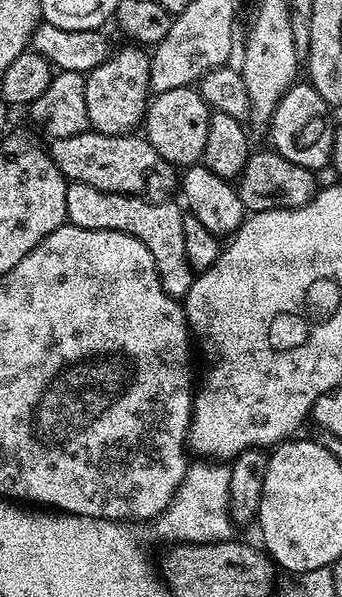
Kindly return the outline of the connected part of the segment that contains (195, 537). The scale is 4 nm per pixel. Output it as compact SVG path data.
M198 461L198 464L187 466L184 481L179 485L178 492L172 497L172 501L166 510L153 520L152 527L162 539L167 539L167 544L181 545L184 543L224 543L235 534L236 524L230 514L230 498L228 497L228 481L230 469L226 465L211 465L206 461Z

